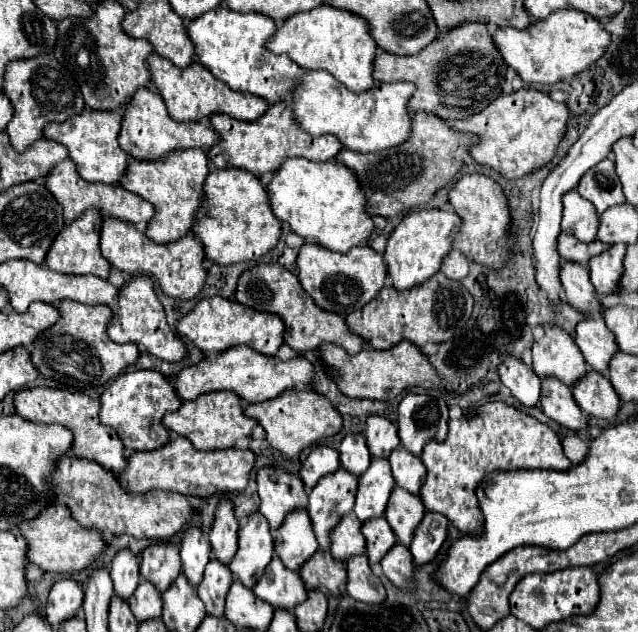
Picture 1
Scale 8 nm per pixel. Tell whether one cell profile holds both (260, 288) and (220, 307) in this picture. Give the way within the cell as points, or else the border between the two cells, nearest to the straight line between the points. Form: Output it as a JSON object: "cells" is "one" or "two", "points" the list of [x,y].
{"cells":"two","points":[[234,298],[238,302],[254,308],[254,310],[279,314],[286,325],[285,343]]}

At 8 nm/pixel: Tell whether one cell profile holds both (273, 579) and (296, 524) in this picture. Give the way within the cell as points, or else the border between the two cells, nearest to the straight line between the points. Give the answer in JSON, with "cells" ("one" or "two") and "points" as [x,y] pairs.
{"cells":"two","points":[[274,556],[278,557],[279,561],[282,561],[282,564],[288,570],[291,570],[291,573],[299,573]]}

